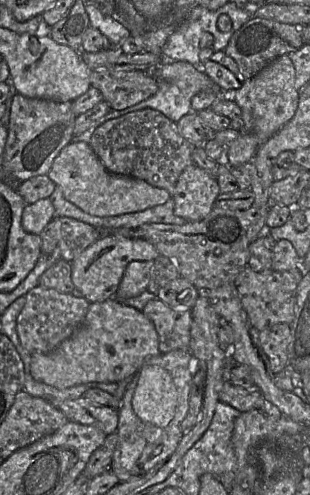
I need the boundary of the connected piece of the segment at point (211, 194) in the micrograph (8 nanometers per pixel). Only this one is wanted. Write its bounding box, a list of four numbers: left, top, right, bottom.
[172,163,220,221]

